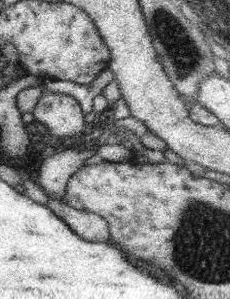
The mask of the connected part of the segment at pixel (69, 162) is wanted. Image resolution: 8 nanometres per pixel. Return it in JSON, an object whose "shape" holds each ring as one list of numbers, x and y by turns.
{"shape":[[59,148,58,154,54,152,42,159,40,166,38,166,35,184,38,184,50,199,62,200,68,179,76,170,83,167,82,162,90,156,92,156,90,150,60,152]]}

